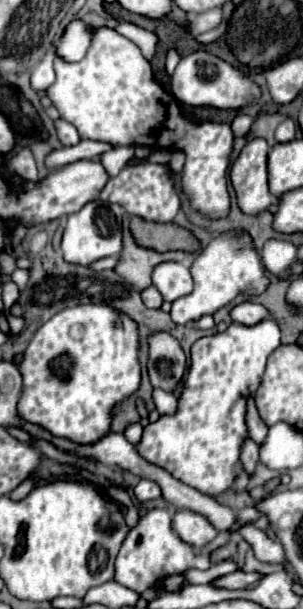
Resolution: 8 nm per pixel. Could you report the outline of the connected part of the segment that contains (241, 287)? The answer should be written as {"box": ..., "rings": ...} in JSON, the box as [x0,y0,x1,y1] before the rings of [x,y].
{"box":[172,230,270,324],"rings":[[[232,230],[224,232],[222,236],[210,240],[210,244],[196,256],[192,262],[192,278],[194,278],[194,292],[178,298],[172,304],[172,320],[176,324],[184,324],[184,320],[198,320],[202,316],[212,316],[226,304],[230,304],[238,294],[246,296],[258,296],[270,286],[270,276],[260,264],[258,250],[254,248],[254,242],[248,232]]]}

